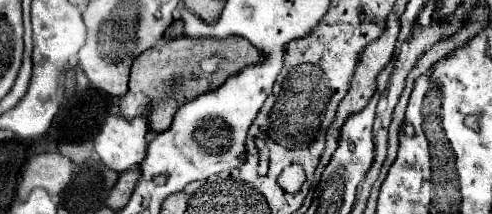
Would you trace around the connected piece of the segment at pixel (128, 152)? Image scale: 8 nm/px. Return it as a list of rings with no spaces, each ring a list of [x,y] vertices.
[[[149,103],[149,107],[147,107],[139,117],[135,117],[135,119],[125,119],[121,113],[117,113],[117,115],[111,115],[111,117],[103,123],[99,135],[95,137],[95,151],[99,153],[101,161],[103,161],[107,167],[111,167],[113,171],[123,173],[123,171],[127,171],[127,169],[137,167],[137,165],[145,159],[145,155],[147,155],[147,139],[145,139],[145,135],[147,135],[147,131],[149,131],[149,111],[151,111],[151,103]]]

